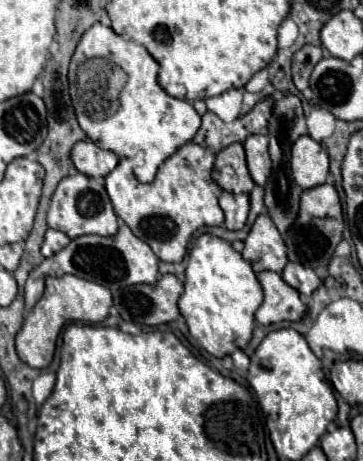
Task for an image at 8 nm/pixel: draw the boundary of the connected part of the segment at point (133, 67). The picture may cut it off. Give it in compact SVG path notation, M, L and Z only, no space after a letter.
M93 24L81 38L73 64L81 64L89 58L107 58L121 66L125 74L129 76L125 88L119 94L119 108L109 118L101 120L97 114L89 114L89 108L83 100L75 102L75 112L79 126L87 134L87 138L97 144L103 150L115 152L119 158L133 160L133 170L139 182L151 182L157 176L159 166L173 156L183 144L191 142L201 126L201 116L195 112L195 108L179 98L169 96L159 84L157 84L157 70L159 64L153 60L153 56L145 50L145 46L117 36L111 28L103 24Z

